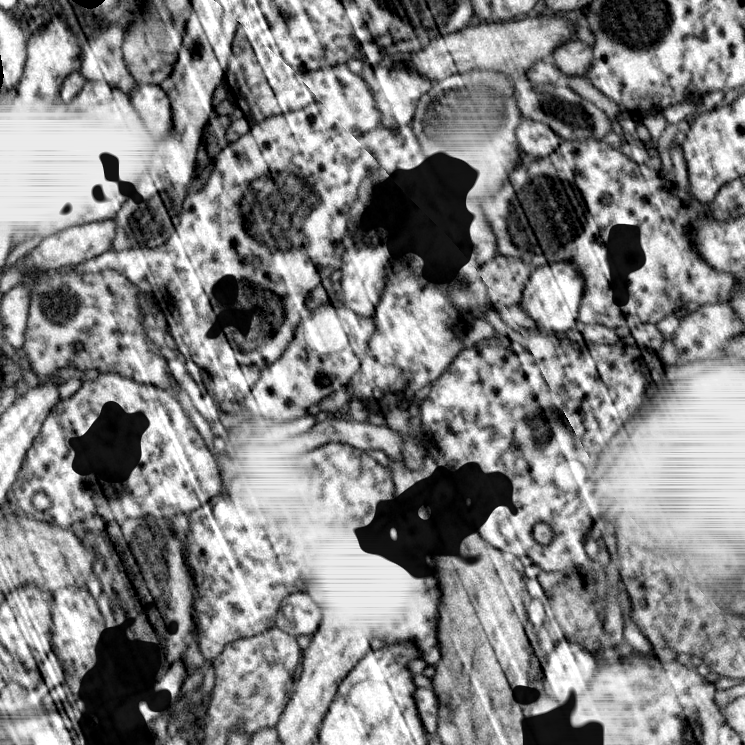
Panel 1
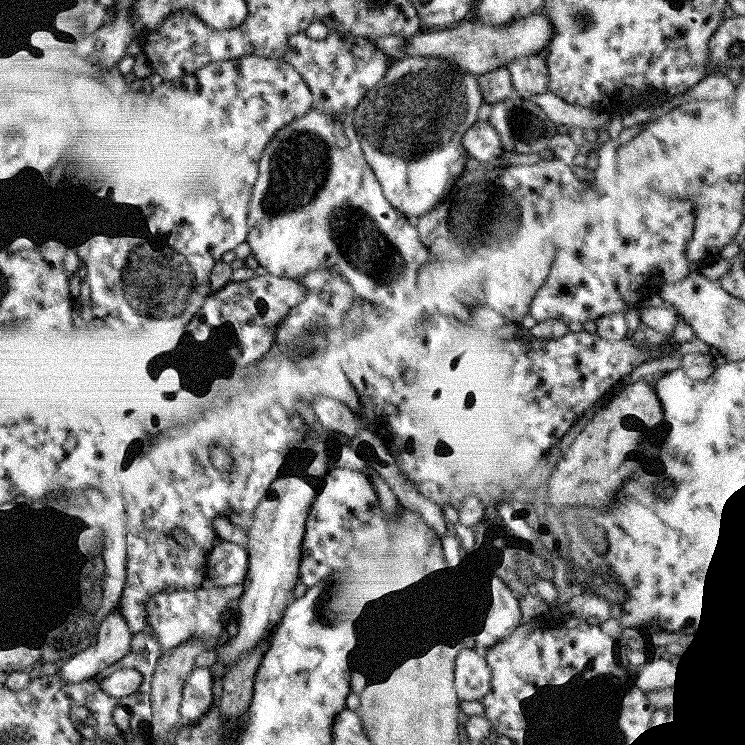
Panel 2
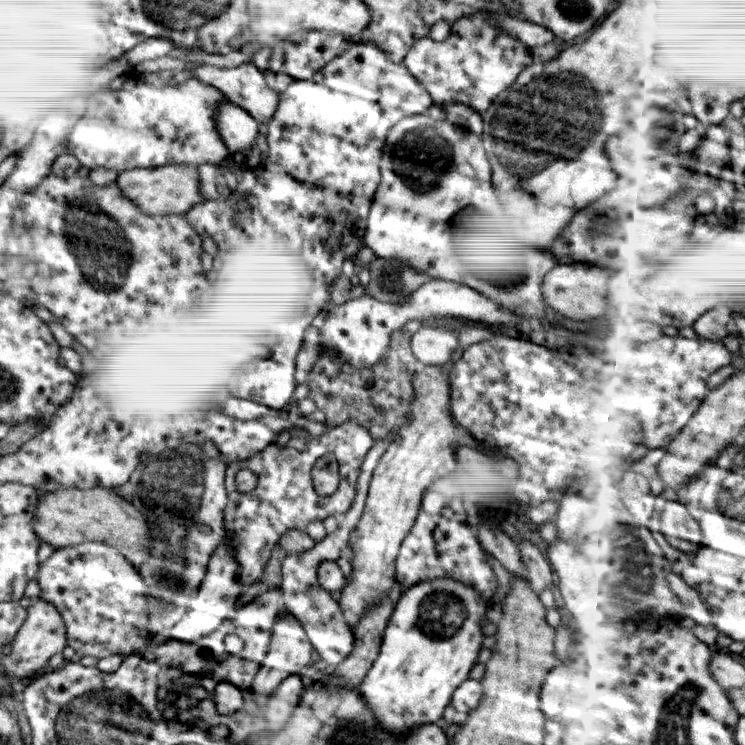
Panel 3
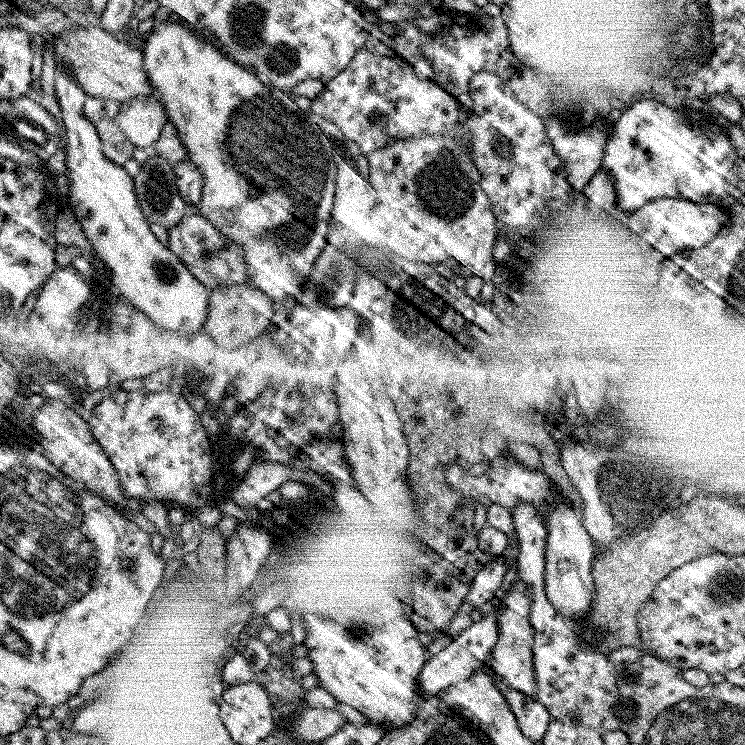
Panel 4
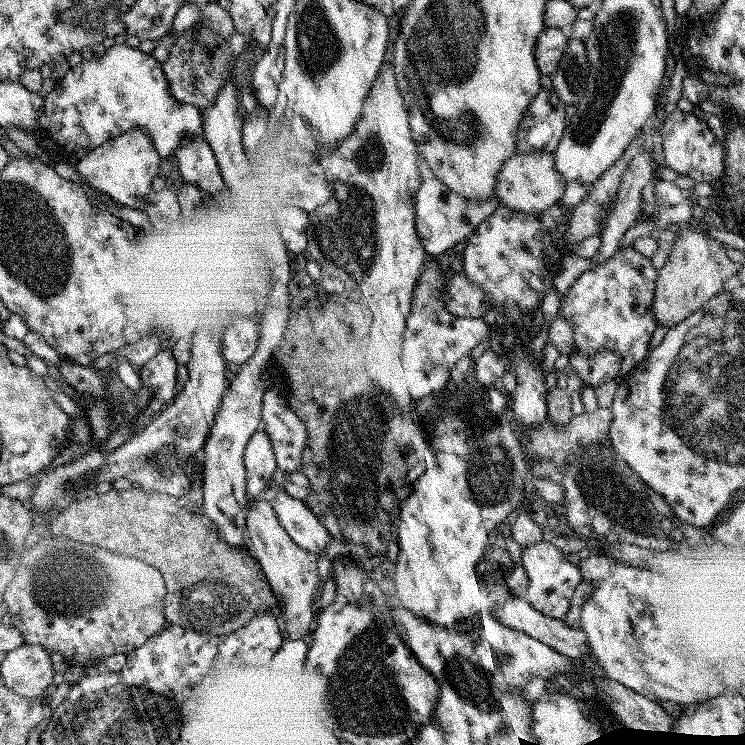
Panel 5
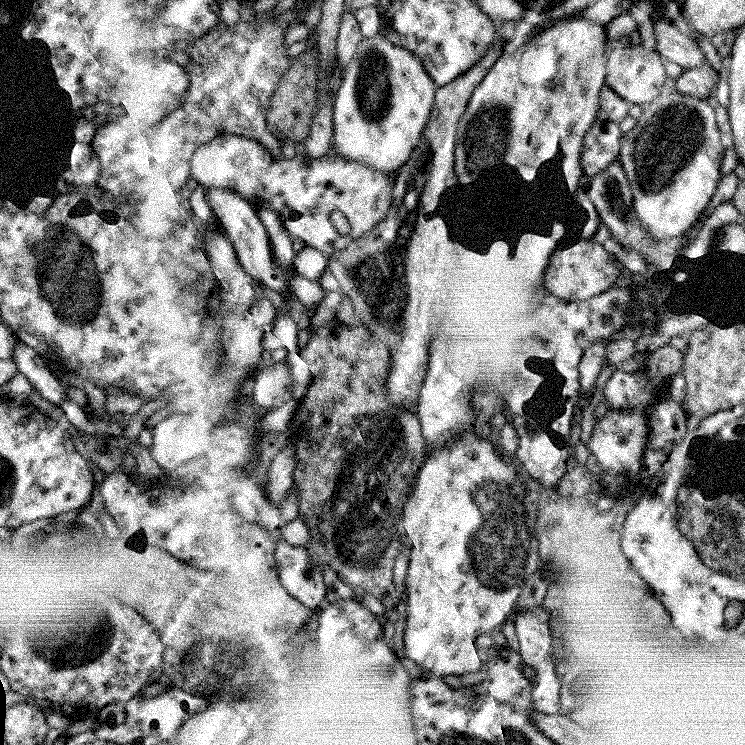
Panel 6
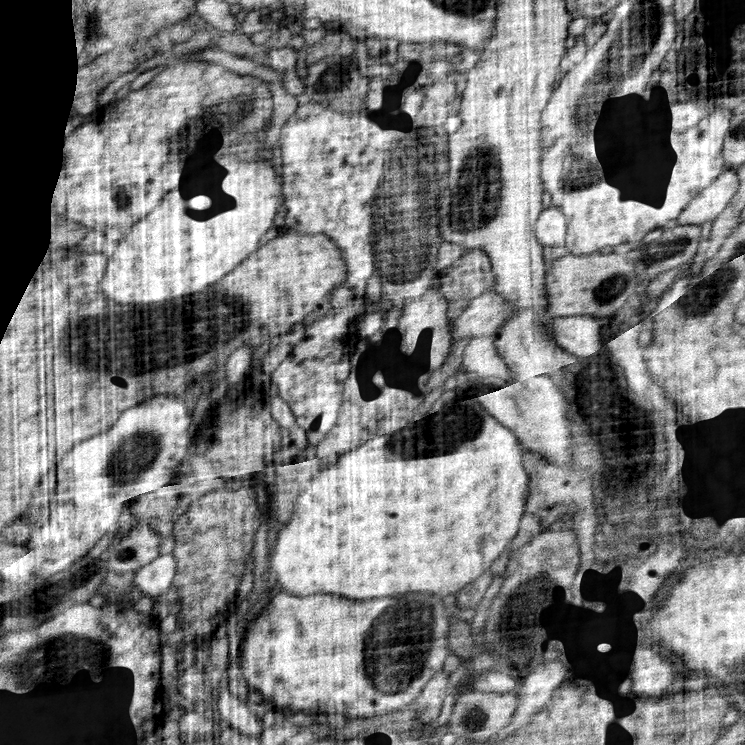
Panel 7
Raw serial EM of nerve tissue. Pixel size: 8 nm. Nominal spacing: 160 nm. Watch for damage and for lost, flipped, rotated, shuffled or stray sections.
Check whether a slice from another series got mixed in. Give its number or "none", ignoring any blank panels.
7

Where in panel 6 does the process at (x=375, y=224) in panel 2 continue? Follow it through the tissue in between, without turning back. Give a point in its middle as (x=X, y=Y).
(x=381, y=110)

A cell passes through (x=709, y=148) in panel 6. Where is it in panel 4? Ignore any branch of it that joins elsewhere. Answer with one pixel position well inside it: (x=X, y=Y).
(x=137, y=264)

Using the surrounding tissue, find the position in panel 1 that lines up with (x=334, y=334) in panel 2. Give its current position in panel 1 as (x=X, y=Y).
(x=425, y=361)

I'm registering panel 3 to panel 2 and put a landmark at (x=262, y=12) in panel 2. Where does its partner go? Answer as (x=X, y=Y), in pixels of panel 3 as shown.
(x=388, y=17)

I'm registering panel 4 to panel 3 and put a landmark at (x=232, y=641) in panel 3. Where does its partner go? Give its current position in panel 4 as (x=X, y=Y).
(x=579, y=656)

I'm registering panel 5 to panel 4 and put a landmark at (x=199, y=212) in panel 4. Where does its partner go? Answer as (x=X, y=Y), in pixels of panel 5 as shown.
(x=530, y=78)

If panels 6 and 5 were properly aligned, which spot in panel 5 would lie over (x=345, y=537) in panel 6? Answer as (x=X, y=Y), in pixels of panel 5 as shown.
(x=339, y=480)

